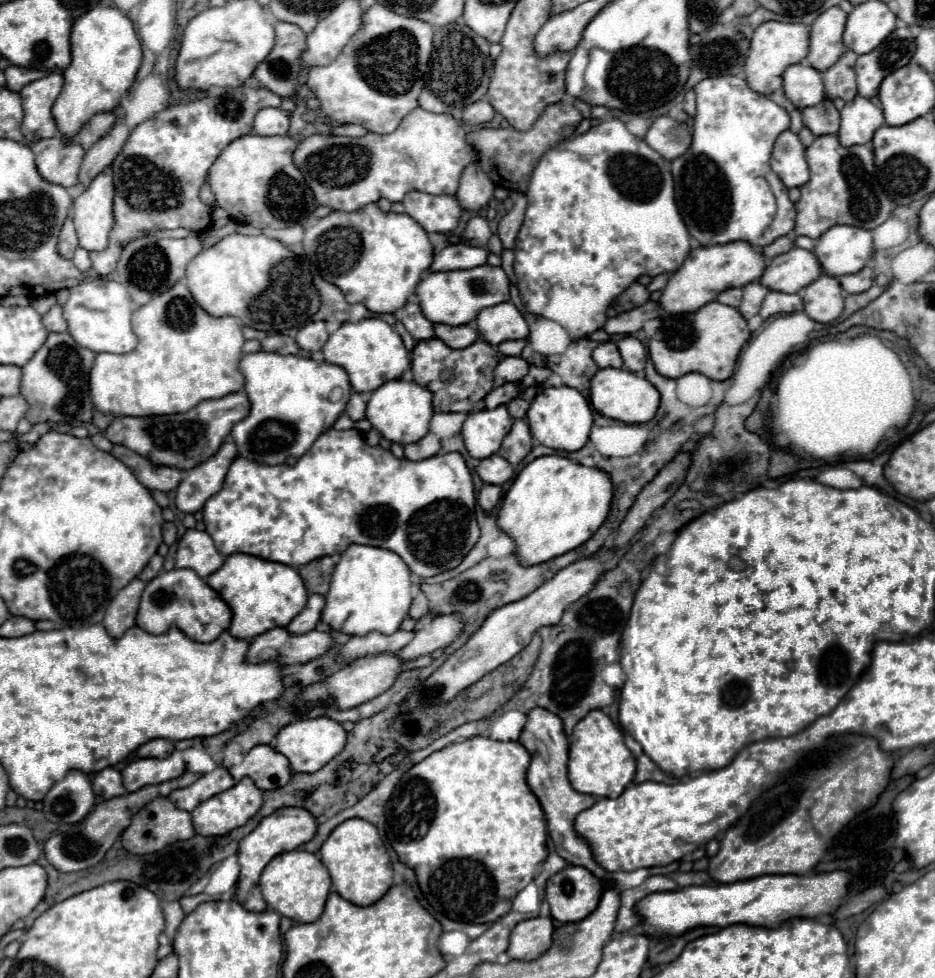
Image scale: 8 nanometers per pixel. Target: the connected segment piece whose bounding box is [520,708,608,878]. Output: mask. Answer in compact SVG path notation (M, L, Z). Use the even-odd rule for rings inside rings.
M532 708L532 712L528 712L526 726L520 734L520 744L532 754L532 762L530 762L530 768L528 768L528 786L532 788L532 792L536 794L536 798L542 804L542 810L546 814L548 830L550 830L550 836L554 840L556 852L566 862L570 862L574 866L584 866L600 878L608 878L608 872L594 862L588 844L574 832L574 818L582 810L590 808L596 802L596 798L576 792L568 782L568 772L566 772L568 738L564 734L562 720L558 716L552 716L552 712L548 712L546 708Z

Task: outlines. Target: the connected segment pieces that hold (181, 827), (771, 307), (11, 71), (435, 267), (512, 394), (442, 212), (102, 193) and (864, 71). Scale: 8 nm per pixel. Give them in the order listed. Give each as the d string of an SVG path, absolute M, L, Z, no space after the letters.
M156 798L148 806L144 806L138 814L134 814L132 824L122 832L120 840L130 854L152 854L178 840L190 840L194 834L196 832L192 826L192 818L186 810L178 810L168 798Z
M770 290L768 296L764 298L764 304L760 308L760 316L764 320L776 316L776 314L790 314L790 312L800 312L804 308L802 298L798 294L784 294L784 292L774 292Z
M8 66L4 70L6 80L8 80L8 88L20 92L20 88L24 88L24 84L44 78L48 72L46 70L32 70L32 68L20 68L20 66Z
M450 244L444 246L434 254L434 262L430 266L432 272L448 272L448 270L464 270L464 268L476 268L486 264L488 250L476 248L468 244Z
M504 384L504 386L498 386L494 388L484 400L486 400L486 408L496 408L500 404L508 404L512 402L514 398L518 398L522 392L520 384Z
M408 192L404 196L406 214L412 216L428 234L450 232L456 228L462 208L454 196L432 196L426 192Z
M110 168L98 174L94 182L74 200L74 226L84 250L92 252L108 246L110 232L116 224L112 216L112 200L114 184Z
M896 28L878 48L868 54L858 56L856 76L858 76L858 94L872 98L878 94L882 78L892 74L896 68L906 66L916 52L916 42L910 28Z

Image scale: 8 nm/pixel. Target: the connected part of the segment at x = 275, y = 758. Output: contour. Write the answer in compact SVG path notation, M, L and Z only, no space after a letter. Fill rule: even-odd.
M254 746L240 764L230 766L228 770L236 782L248 776L260 790L282 788L292 776L288 758L276 752L272 746Z

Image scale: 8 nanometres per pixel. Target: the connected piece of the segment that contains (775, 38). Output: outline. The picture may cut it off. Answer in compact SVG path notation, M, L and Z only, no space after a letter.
M790 22L760 24L752 36L748 58L744 62L744 74L746 74L748 86L758 94L772 94L778 88L782 88L782 72L788 66L798 64L806 58L808 36L810 36L808 26L804 26L804 24L790 24Z

